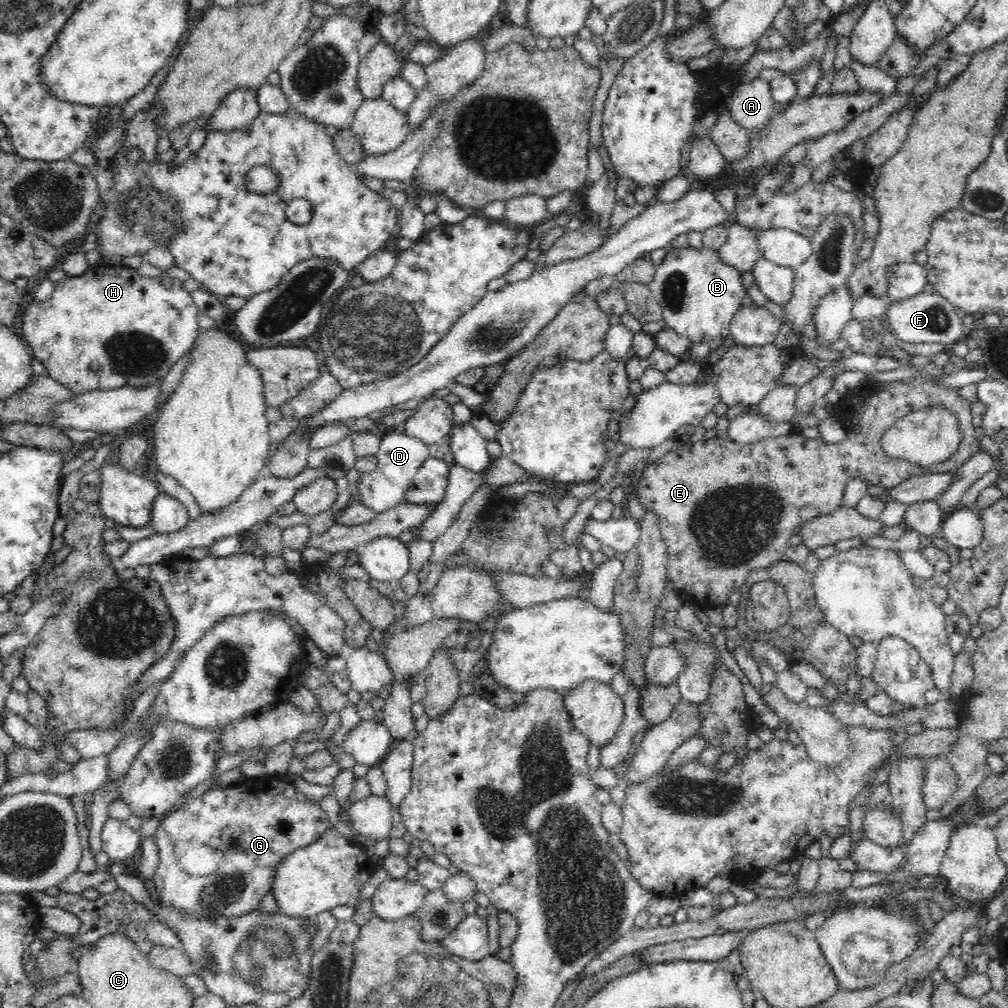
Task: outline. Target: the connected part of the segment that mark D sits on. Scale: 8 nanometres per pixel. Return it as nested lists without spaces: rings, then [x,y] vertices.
[[[396,431],[381,437],[379,451],[377,452],[376,470],[362,474],[359,478],[357,488],[360,502],[372,509],[376,514],[386,512],[397,504],[404,502],[405,492],[412,482],[417,470],[425,460],[430,457],[429,446],[419,438]]]

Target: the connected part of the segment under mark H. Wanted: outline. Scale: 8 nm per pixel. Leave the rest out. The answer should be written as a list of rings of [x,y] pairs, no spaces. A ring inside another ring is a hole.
[[[126,265],[89,266],[83,275],[55,282],[50,300],[28,305],[22,318],[22,336],[35,358],[45,366],[47,375],[78,396],[126,385],[145,387],[163,379],[198,339],[198,313],[193,296],[184,289],[183,281],[168,274],[148,277]],[[91,364],[99,369],[92,371]]]

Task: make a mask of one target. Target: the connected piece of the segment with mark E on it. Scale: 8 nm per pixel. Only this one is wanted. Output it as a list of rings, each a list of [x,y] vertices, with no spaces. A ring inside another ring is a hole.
[[[919,375],[908,381],[894,380],[893,382],[882,382],[886,384],[884,390],[878,390],[877,384],[869,385],[868,387],[863,387],[858,385],[852,392],[845,394],[843,399],[849,399],[850,403],[860,406],[861,401],[864,402],[863,409],[860,411],[860,420],[856,417],[856,425],[846,426],[847,427],[847,437],[841,443],[826,443],[820,439],[810,439],[804,437],[797,431],[792,431],[786,436],[778,436],[774,438],[764,438],[761,441],[750,443],[750,444],[740,444],[737,443],[732,437],[724,440],[721,437],[713,437],[709,439],[701,439],[697,442],[690,443],[686,442],[681,447],[676,450],[667,452],[662,455],[659,459],[654,462],[647,464],[643,470],[642,475],[637,484],[637,492],[639,496],[639,502],[648,509],[652,509],[658,517],[658,527],[660,527],[660,534],[664,539],[667,548],[667,579],[669,584],[674,586],[676,593],[678,593],[679,598],[684,604],[690,604],[692,606],[699,606],[702,609],[711,609],[717,607],[724,607],[726,604],[730,604],[730,594],[734,590],[742,588],[745,584],[745,580],[751,570],[759,568],[768,568],[770,565],[776,564],[778,561],[785,560],[784,554],[787,550],[788,540],[791,536],[798,535],[800,533],[800,528],[804,526],[804,523],[808,522],[819,516],[824,516],[825,514],[831,513],[840,506],[840,502],[844,500],[844,487],[850,478],[860,478],[864,483],[884,487],[885,489],[892,488],[897,484],[903,483],[904,480],[910,478],[911,476],[923,475],[924,473],[955,473],[968,459],[972,458],[974,454],[978,453],[980,449],[980,439],[976,438],[976,430],[974,429],[977,420],[970,413],[970,402],[963,400],[959,394],[958,389],[954,387],[942,387],[941,384],[936,384],[933,377],[930,375]],[[944,405],[952,414],[958,417],[958,423],[963,433],[963,439],[961,440],[959,449],[944,462],[938,464],[932,464],[928,466],[926,470],[923,468],[918,468],[905,460],[900,460],[899,458],[890,458],[884,451],[881,445],[881,436],[902,416],[906,416],[909,412],[914,412],[914,410],[920,410],[924,406],[936,406]]]

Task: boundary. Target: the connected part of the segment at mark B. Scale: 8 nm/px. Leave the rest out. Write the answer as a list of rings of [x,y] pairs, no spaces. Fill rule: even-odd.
[[[705,245],[700,250],[690,246],[670,247],[656,269],[654,280],[647,285],[662,309],[665,324],[694,344],[706,344],[716,338],[730,340],[730,324],[747,295],[738,269],[722,262],[719,250]]]

